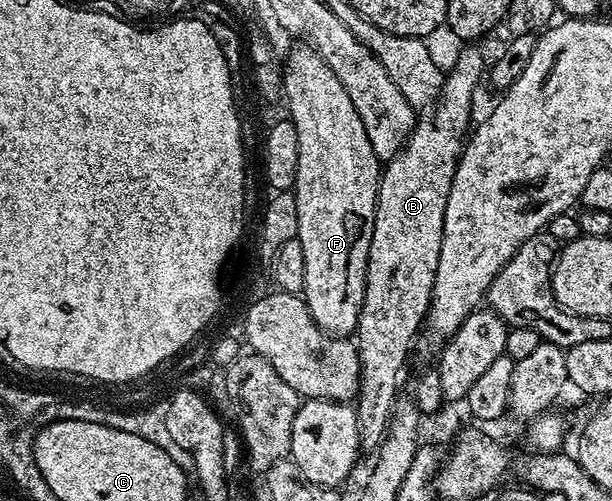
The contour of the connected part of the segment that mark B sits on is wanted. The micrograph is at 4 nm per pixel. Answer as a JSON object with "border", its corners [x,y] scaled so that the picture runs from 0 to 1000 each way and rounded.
{"border":[[[778,100],[755,102],[739,142],[727,146],[716,202],[681,242],[667,285],[632,317],[621,349],[592,623],[578,661],[582,697],[588,703],[588,782],[578,816],[588,856],[588,896],[595,902],[619,900],[627,880],[649,808],[647,776],[654,770],[660,721],[699,633],[716,511],[722,503],[729,399],[768,259],[771,194],[792,148],[789,112]]]}

